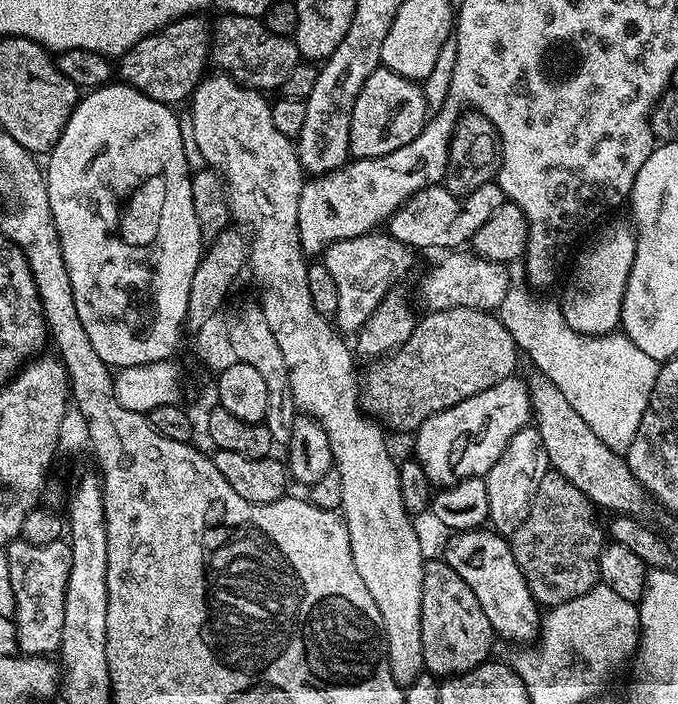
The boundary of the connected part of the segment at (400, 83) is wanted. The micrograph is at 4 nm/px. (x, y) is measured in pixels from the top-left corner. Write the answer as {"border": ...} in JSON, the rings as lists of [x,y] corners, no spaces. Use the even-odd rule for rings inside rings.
{"border":[[[383,66],[376,68],[370,78],[366,78],[366,86],[358,94],[354,102],[354,110],[350,118],[350,152],[356,158],[370,158],[371,156],[385,156],[410,142],[424,129],[430,116],[428,104],[424,101],[424,89],[417,81],[407,80],[394,74]]]}

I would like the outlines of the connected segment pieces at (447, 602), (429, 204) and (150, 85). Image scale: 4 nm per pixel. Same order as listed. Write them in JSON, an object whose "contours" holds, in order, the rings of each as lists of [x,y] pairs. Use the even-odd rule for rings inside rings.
{"contours":[[[[442,558],[429,559],[424,565],[422,578],[422,658],[424,667],[437,678],[457,676],[463,672],[474,670],[479,664],[485,663],[492,652],[494,633],[490,626],[490,618],[486,618],[486,610],[474,598],[474,590],[462,582],[462,574],[454,570]]],[[[430,184],[418,190],[404,203],[388,220],[387,235],[398,242],[408,245],[413,250],[419,248],[444,248],[443,250],[456,250],[467,245],[472,235],[484,225],[489,218],[494,218],[498,210],[504,207],[506,197],[499,184],[483,184],[478,186],[468,196],[458,197],[450,189],[440,184]]],[[[200,14],[184,16],[142,38],[142,42],[138,42],[129,52],[119,57],[119,79],[163,104],[177,106],[183,100],[185,103],[204,79],[204,67],[209,67],[210,64],[212,28],[204,18]]]]}

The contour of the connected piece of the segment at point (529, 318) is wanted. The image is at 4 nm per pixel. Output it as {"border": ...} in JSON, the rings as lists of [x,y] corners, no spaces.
{"border":[[[516,286],[509,287],[506,298],[502,298],[498,315],[500,320],[510,330],[517,349],[532,359],[537,373],[546,377],[562,394],[566,394],[566,402],[574,406],[574,410],[582,416],[594,434],[610,446],[610,450],[627,453],[630,442],[634,442],[634,434],[642,422],[642,414],[646,414],[646,406],[650,402],[650,394],[654,390],[654,382],[660,373],[660,364],[654,358],[638,350],[634,342],[625,336],[623,331],[607,332],[604,336],[587,336],[574,330],[566,322],[564,309],[559,303],[552,300],[539,300],[531,291],[523,292]]]}

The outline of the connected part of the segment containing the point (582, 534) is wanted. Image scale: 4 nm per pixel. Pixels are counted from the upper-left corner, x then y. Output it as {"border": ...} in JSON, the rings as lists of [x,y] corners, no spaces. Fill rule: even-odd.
{"border":[[[550,470],[538,486],[538,494],[532,499],[526,522],[522,522],[522,526],[512,532],[510,547],[514,562],[518,562],[518,570],[522,570],[533,598],[545,609],[586,594],[586,590],[590,590],[600,580],[600,555],[604,553],[606,532],[602,524],[596,521],[596,513],[597,509],[582,490],[578,490],[566,477]]]}

